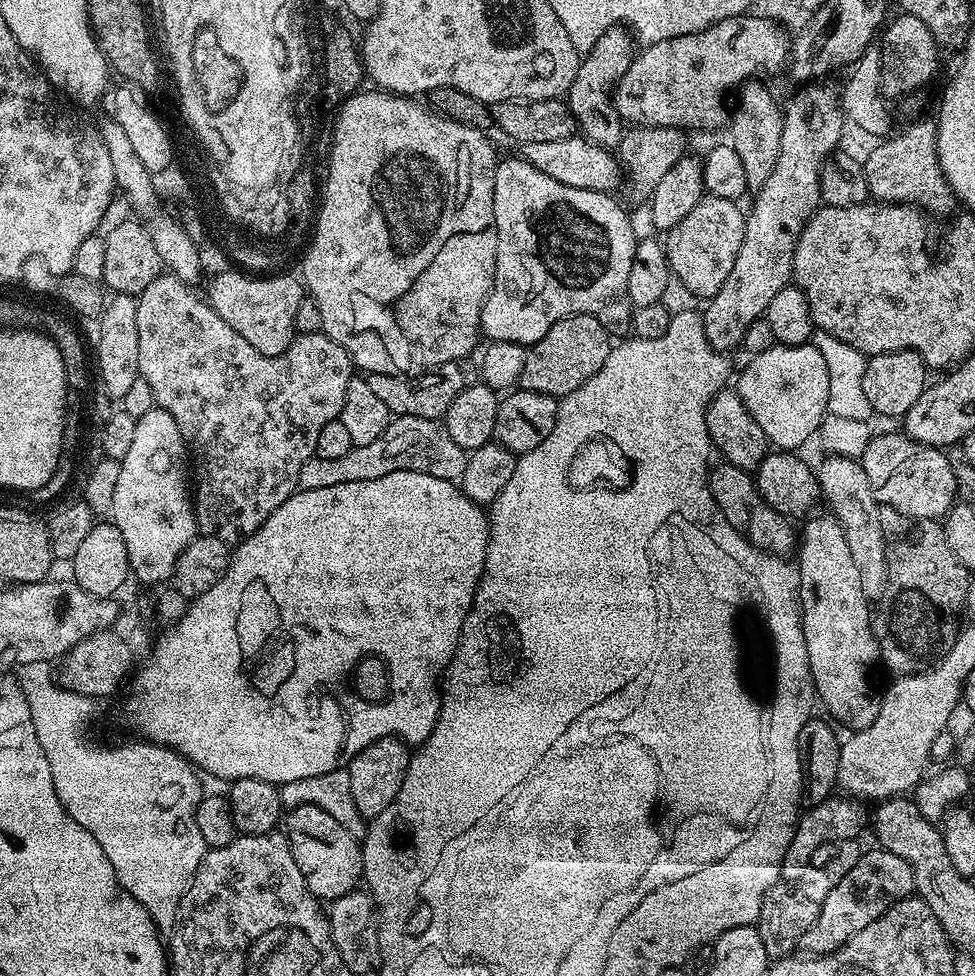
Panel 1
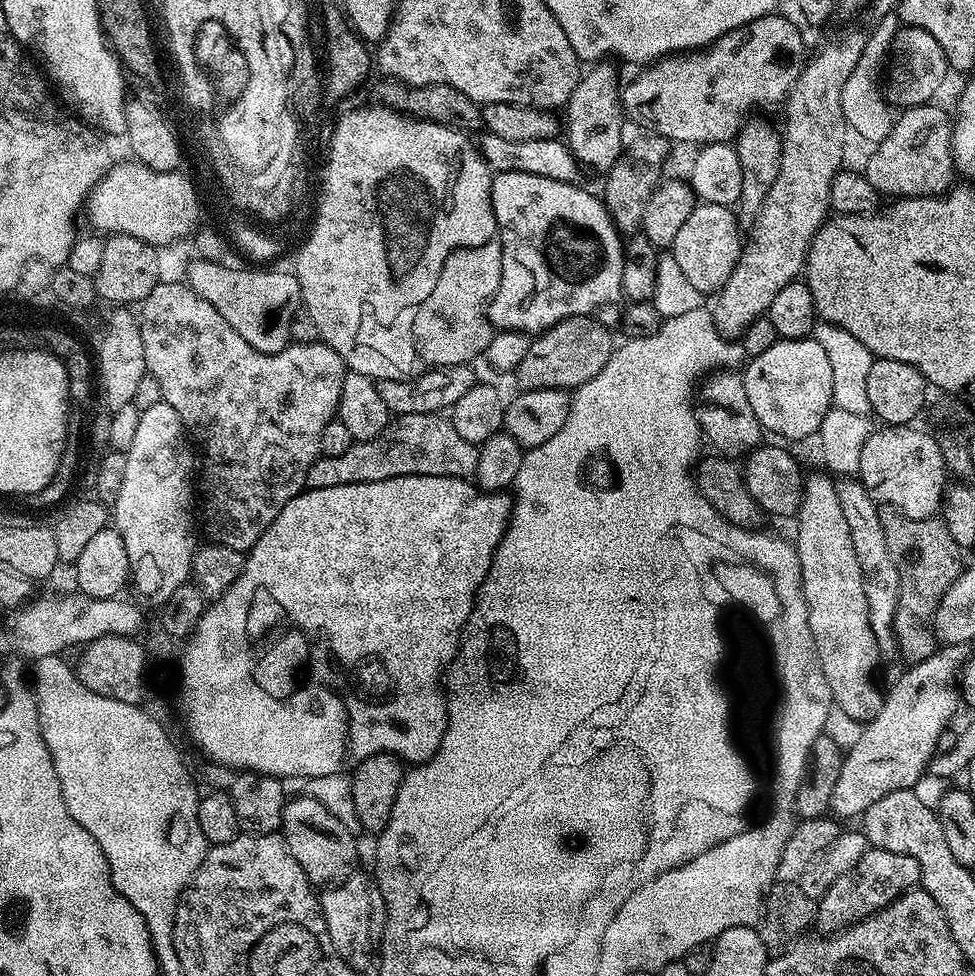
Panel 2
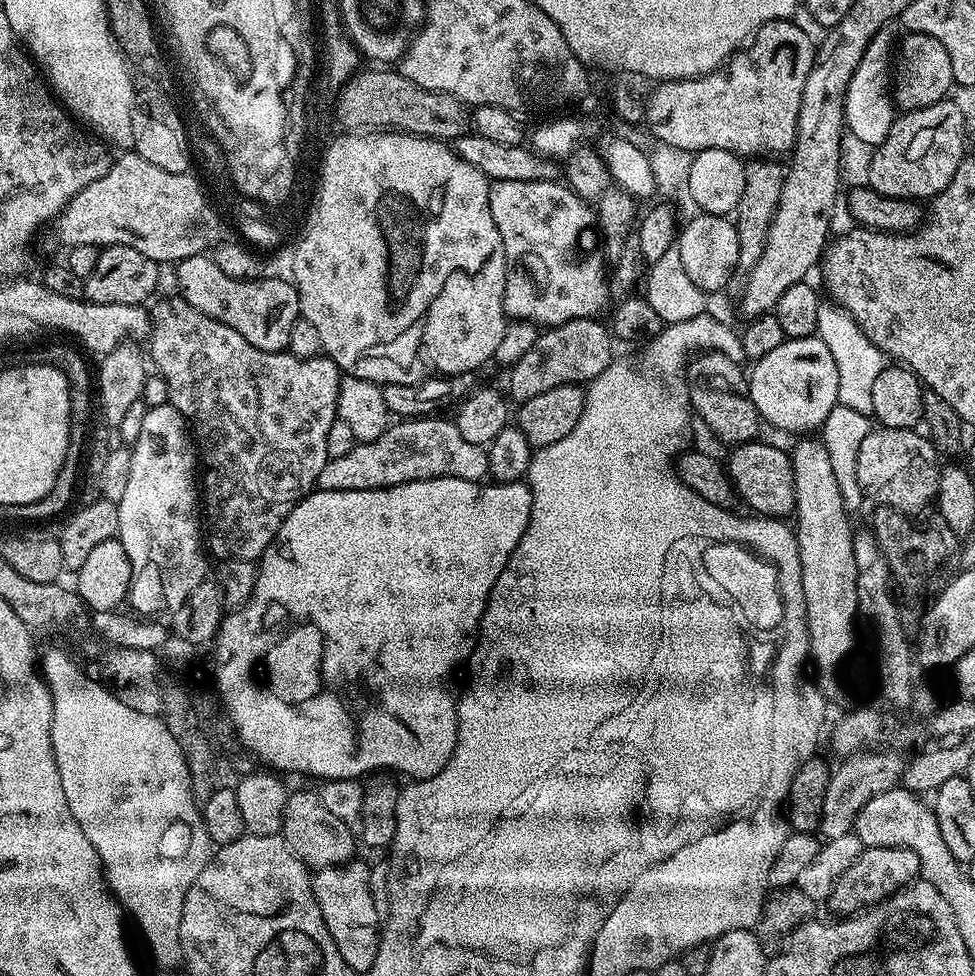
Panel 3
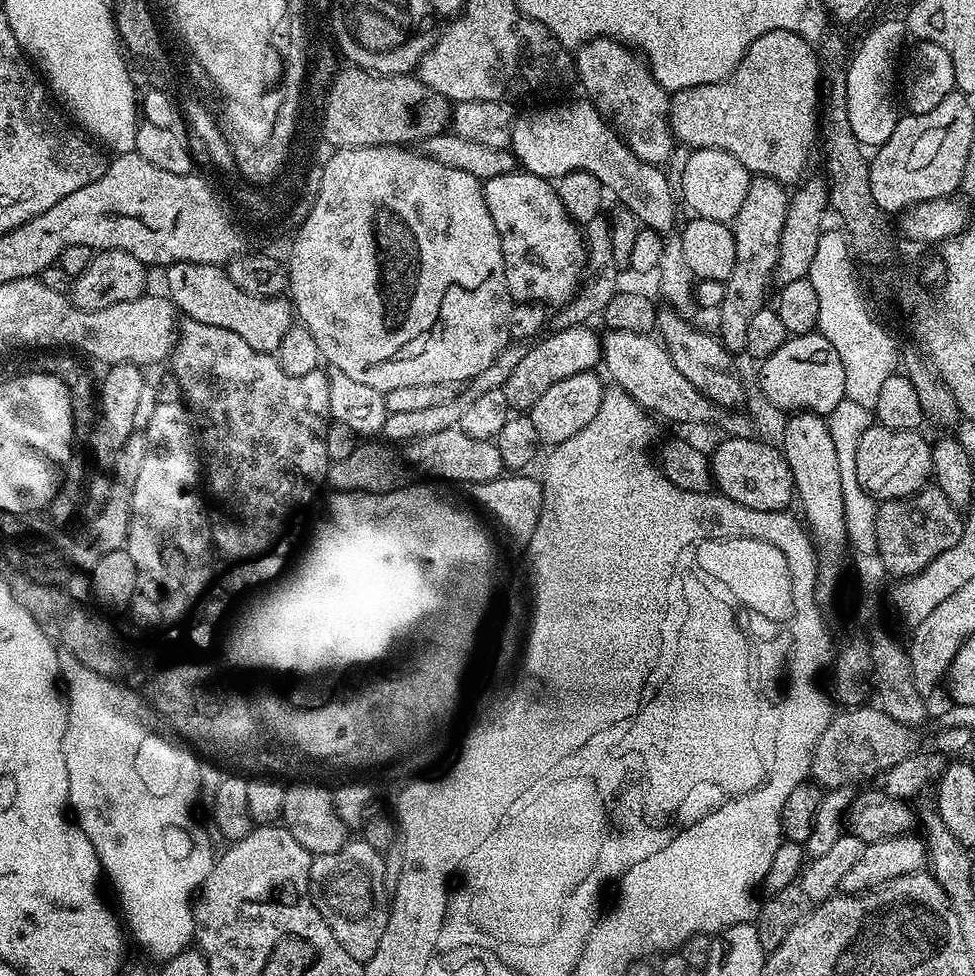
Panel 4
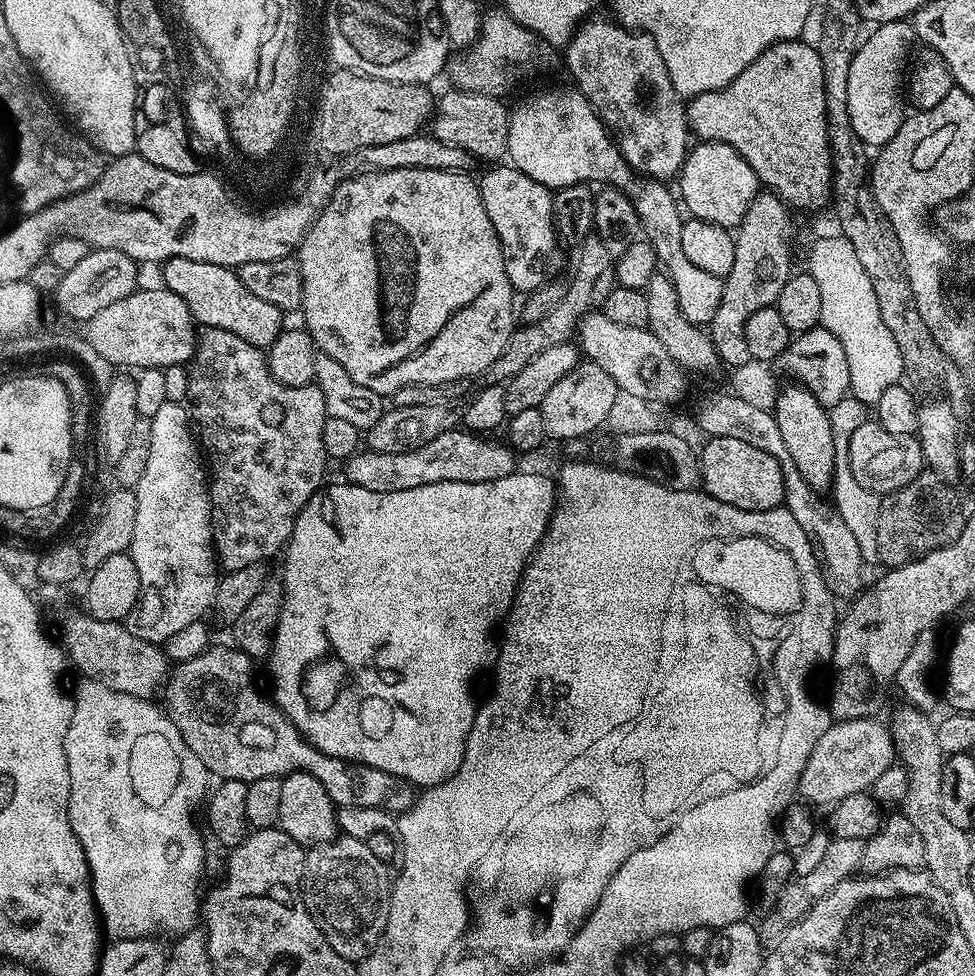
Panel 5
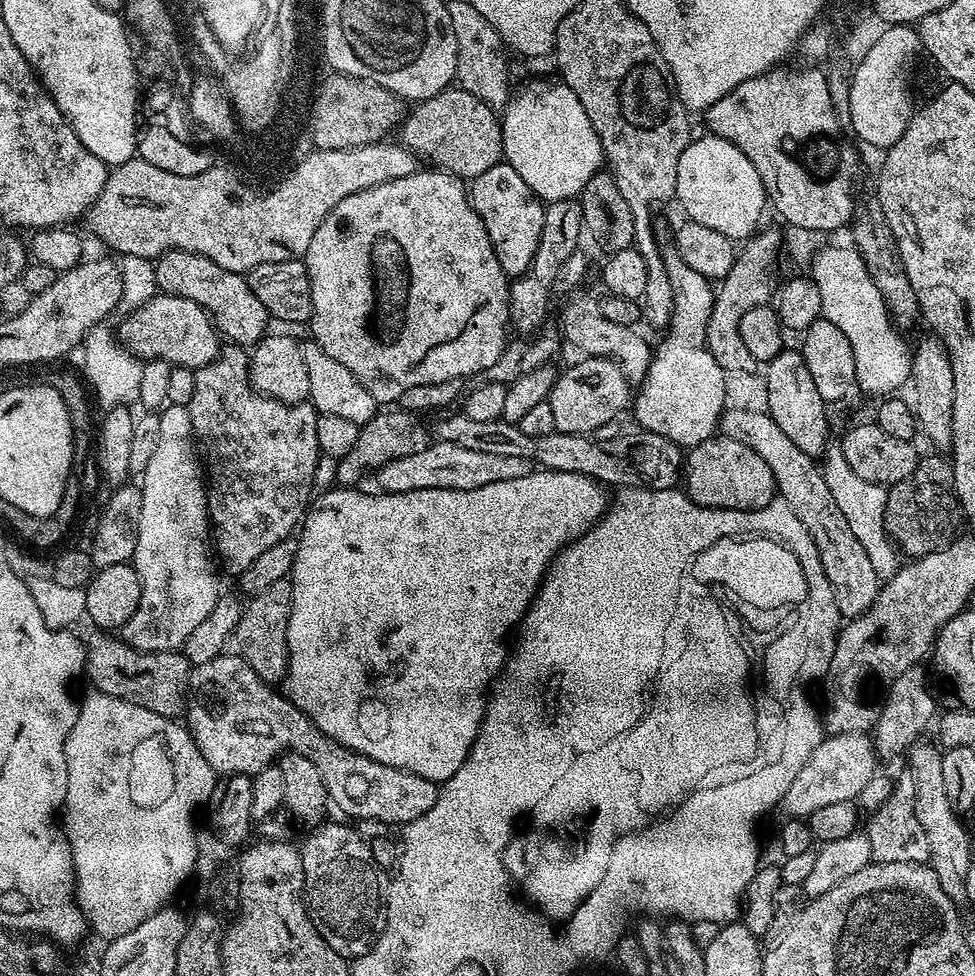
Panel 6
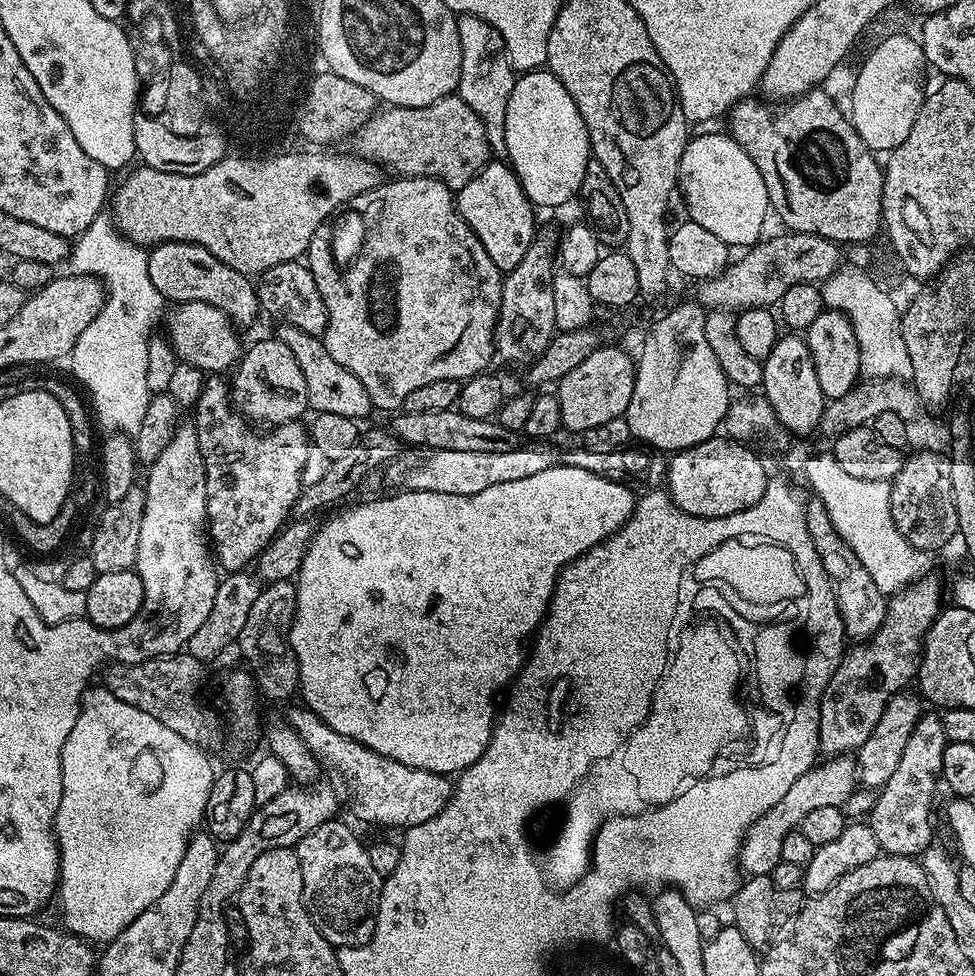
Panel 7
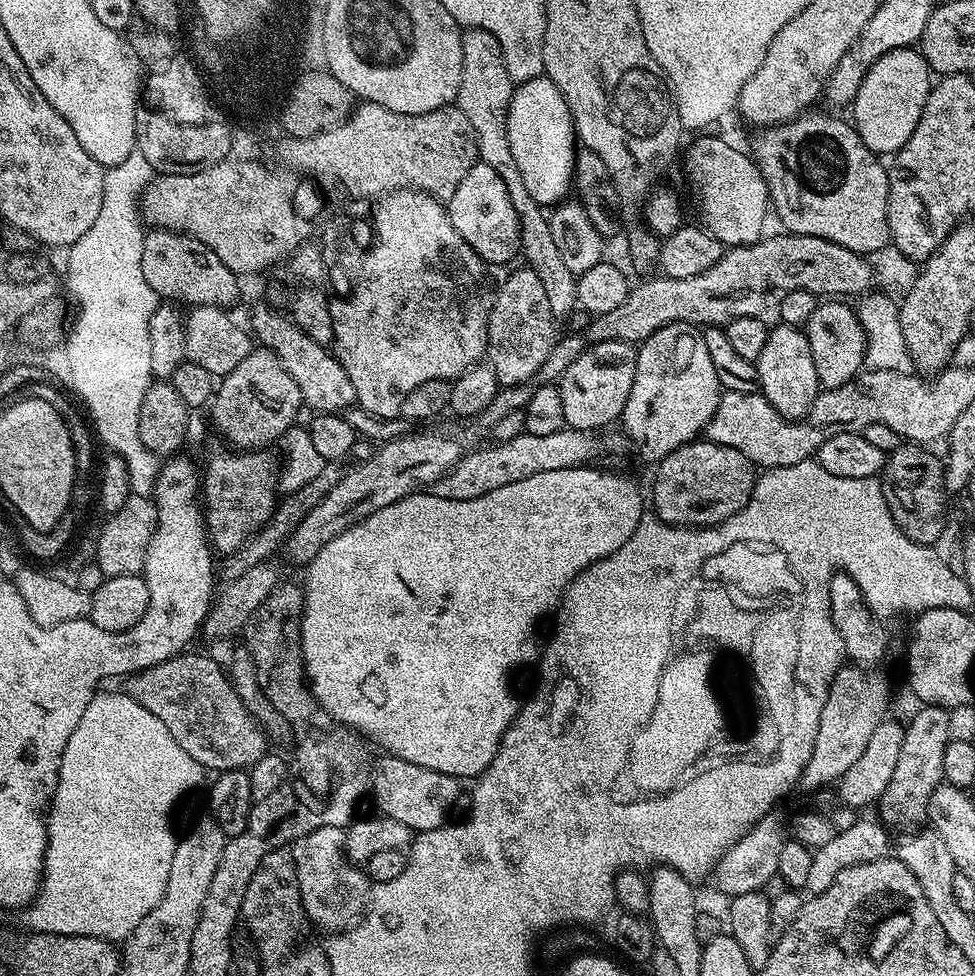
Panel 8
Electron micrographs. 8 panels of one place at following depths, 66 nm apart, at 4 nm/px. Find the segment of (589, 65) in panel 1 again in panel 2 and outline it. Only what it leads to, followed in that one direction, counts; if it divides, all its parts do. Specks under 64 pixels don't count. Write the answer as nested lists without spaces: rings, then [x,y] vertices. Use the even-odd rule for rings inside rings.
[[[599,61],[589,73],[588,71],[581,77],[578,86],[575,87],[574,94],[571,95],[564,107],[564,130],[566,133],[566,143],[575,157],[577,163],[583,167],[590,167],[600,171],[600,174],[606,174],[611,167],[615,166],[621,159],[624,144],[622,148],[622,138],[624,136],[624,124],[626,118],[623,114],[623,105],[620,99],[620,81],[616,76],[616,70],[611,65],[611,61]]]

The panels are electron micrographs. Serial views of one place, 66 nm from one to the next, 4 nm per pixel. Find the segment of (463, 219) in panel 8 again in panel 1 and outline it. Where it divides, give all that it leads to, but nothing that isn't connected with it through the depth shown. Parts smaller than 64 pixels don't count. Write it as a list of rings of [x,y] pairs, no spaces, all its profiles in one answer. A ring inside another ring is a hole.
[[[522,158],[515,159],[501,159],[496,165],[496,173],[494,174],[494,222],[498,234],[498,254],[496,255],[492,289],[482,306],[482,314],[480,315],[481,333],[489,341],[514,342],[515,344],[531,346],[534,342],[538,342],[538,338],[542,338],[546,334],[546,330],[550,330],[550,326],[554,326],[554,322],[558,322],[567,316],[586,314],[598,318],[598,322],[602,322],[604,329],[613,337],[627,337],[632,326],[634,309],[628,297],[626,282],[630,279],[630,262],[634,258],[638,239],[638,233],[636,233],[635,226],[632,225],[631,218],[628,217],[627,210],[615,200],[617,198],[615,195],[606,192],[591,192],[574,186],[566,186],[562,182],[554,182],[554,178],[550,178],[550,174],[542,174],[542,170],[530,166]]]

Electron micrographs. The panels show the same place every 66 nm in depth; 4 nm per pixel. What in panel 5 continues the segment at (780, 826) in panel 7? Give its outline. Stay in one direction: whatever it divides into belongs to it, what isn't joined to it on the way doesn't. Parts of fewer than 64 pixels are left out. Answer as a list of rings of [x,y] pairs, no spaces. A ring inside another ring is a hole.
[[[876,718],[838,720],[829,726],[826,734],[818,738],[818,746],[814,746],[814,754],[810,754],[810,762],[806,762],[806,770],[802,770],[798,789],[801,801],[812,806],[833,806],[850,794],[871,789],[878,776],[897,759],[896,741],[892,738],[889,725],[879,724],[878,721]]]

